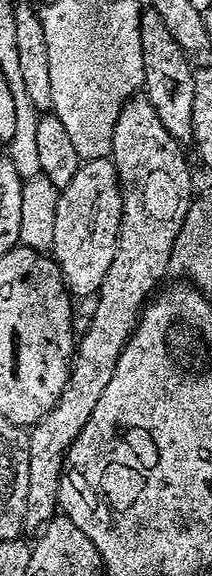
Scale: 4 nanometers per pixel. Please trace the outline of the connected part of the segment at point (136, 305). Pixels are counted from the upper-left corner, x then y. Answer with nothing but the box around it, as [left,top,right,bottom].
[24,96,196,531]

